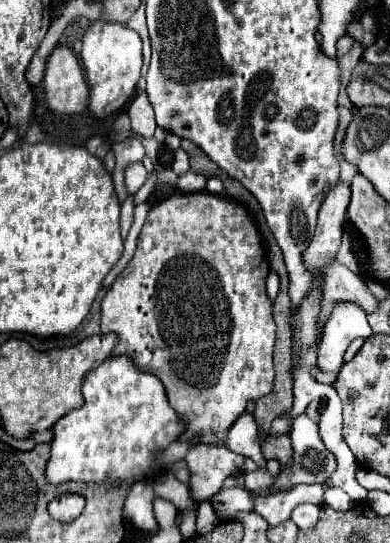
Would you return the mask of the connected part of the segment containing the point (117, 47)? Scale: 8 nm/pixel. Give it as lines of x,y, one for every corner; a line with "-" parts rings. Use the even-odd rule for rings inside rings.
93,22
91,28
83,36
81,62
85,66
87,82
91,88
89,110
97,118
105,118
117,110
121,110
127,100
133,96
137,80
141,76
143,56
141,56
141,38
137,32
123,24
111,22

